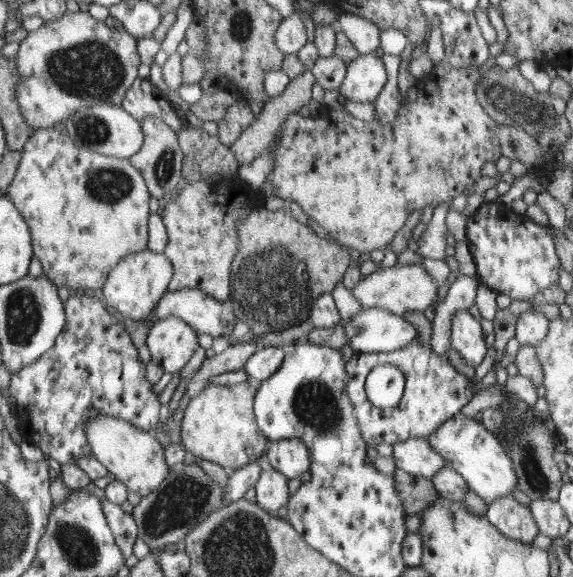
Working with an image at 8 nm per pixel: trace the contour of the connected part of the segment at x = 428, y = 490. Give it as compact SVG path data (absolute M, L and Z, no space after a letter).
M396 469L392 476L396 479L398 492L405 501L408 515L420 513L424 508L432 507L436 503L439 495L430 479L410 475L400 469Z

